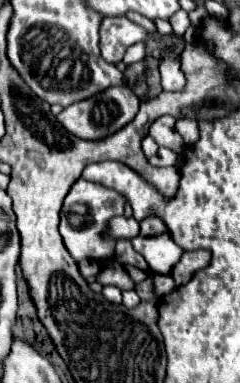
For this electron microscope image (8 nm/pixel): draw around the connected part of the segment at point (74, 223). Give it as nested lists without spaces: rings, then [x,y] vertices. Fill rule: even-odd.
[[[79,178],[71,192],[67,194],[65,202],[63,202],[63,210],[61,210],[61,226],[59,232],[63,236],[63,242],[69,250],[69,254],[81,262],[81,260],[97,260],[97,262],[105,262],[111,260],[115,256],[115,240],[111,240],[111,236],[107,236],[107,222],[115,216],[121,216],[125,210],[127,198],[123,198],[123,194],[115,192],[113,188],[89,182]]]

